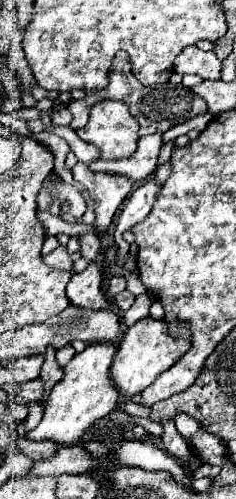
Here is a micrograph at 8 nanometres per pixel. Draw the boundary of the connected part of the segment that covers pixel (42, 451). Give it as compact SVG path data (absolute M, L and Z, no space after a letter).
M18 437L18 447L32 461L38 461L38 459L44 459L44 457L48 459L48 457L52 457L58 451L58 445L56 443L30 441L30 439L22 439L22 437Z

